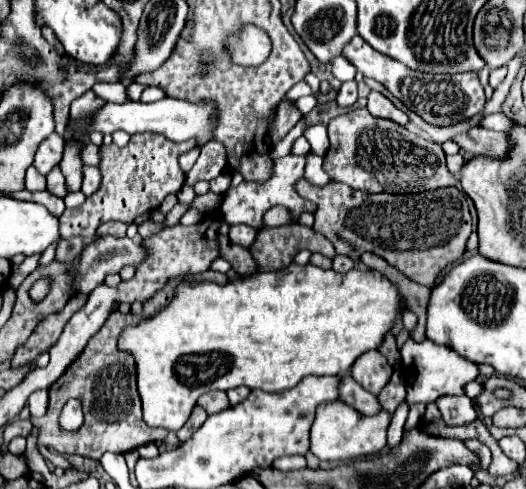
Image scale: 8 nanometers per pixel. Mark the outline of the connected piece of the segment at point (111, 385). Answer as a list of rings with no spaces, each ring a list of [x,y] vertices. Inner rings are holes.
[[[174,282],[164,284],[162,290],[158,290],[150,300],[144,302],[144,312],[138,314],[122,314],[122,312],[112,312],[106,320],[106,324],[92,336],[92,340],[86,344],[84,352],[74,360],[64,376],[56,380],[50,388],[50,404],[48,412],[42,418],[32,418],[34,428],[38,428],[38,444],[44,444],[48,448],[54,448],[60,454],[80,454],[84,458],[100,460],[104,452],[128,452],[134,450],[142,444],[148,442],[160,442],[168,434],[166,430],[156,430],[148,428],[142,420],[142,410],[140,410],[140,396],[136,390],[136,372],[132,358],[116,348],[116,340],[124,326],[128,324],[138,324],[140,320],[154,316],[164,304],[168,304],[168,298],[174,296]],[[68,398],[78,398],[84,406],[84,426],[78,432],[62,432],[58,426],[58,416],[62,406],[66,404]]]

